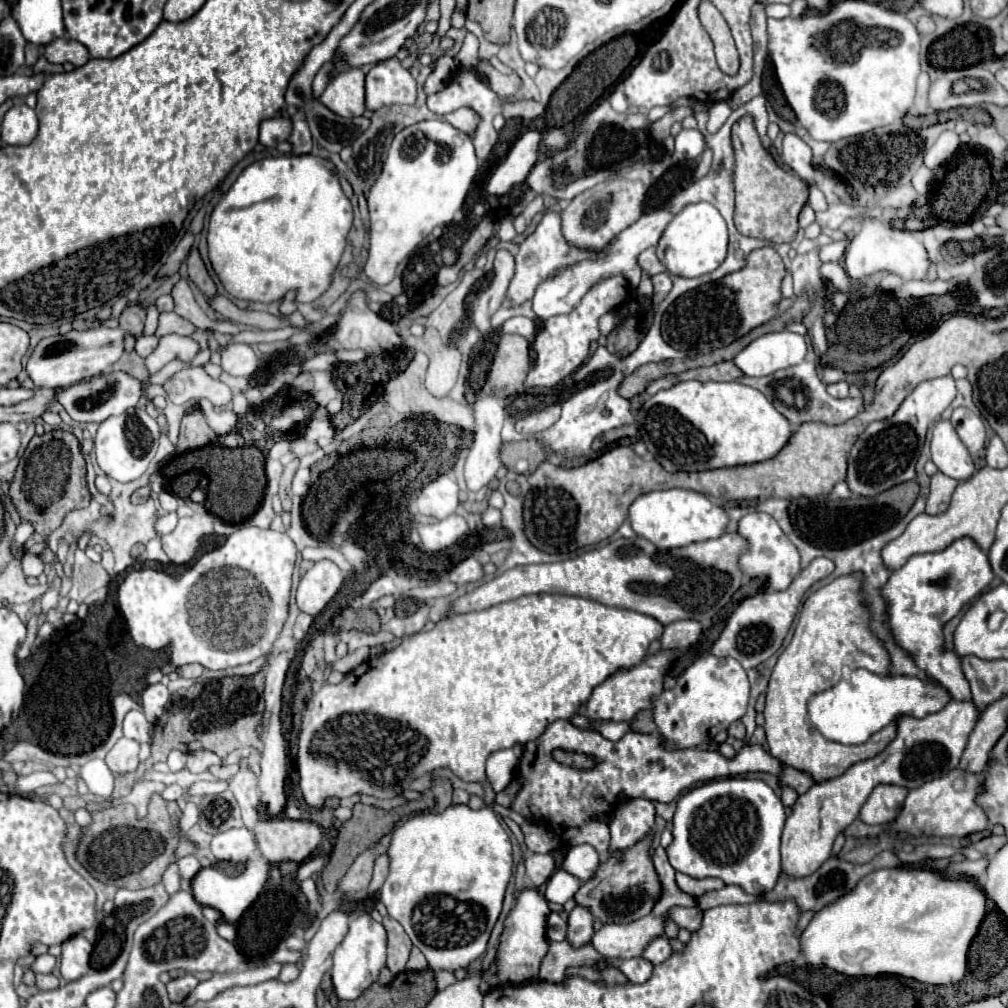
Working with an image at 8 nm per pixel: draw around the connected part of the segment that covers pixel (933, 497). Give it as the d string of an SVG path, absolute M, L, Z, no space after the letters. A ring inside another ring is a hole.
M942 472L934 474L930 482L930 496L926 500L926 514L942 514L950 506L950 498L956 486L958 482L944 476Z

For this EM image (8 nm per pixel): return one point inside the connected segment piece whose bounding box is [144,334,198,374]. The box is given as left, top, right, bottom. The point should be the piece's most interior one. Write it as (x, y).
(171, 346)

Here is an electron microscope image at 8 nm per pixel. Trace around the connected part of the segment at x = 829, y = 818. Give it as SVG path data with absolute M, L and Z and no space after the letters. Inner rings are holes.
M950 698L940 712L928 714L924 718L904 716L898 722L898 736L878 756L858 762L842 776L820 782L806 794L798 796L794 812L786 818L782 834L782 870L792 878L808 876L818 870L830 858L834 838L856 820L874 786L896 784L910 790L956 768L968 744L968 736L980 716L982 712L972 700L958 702L954 698Z

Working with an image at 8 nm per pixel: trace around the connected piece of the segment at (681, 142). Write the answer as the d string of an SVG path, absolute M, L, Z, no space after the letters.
M682 130L676 136L674 158L676 160L694 160L704 152L704 148L706 148L706 138L700 130Z

